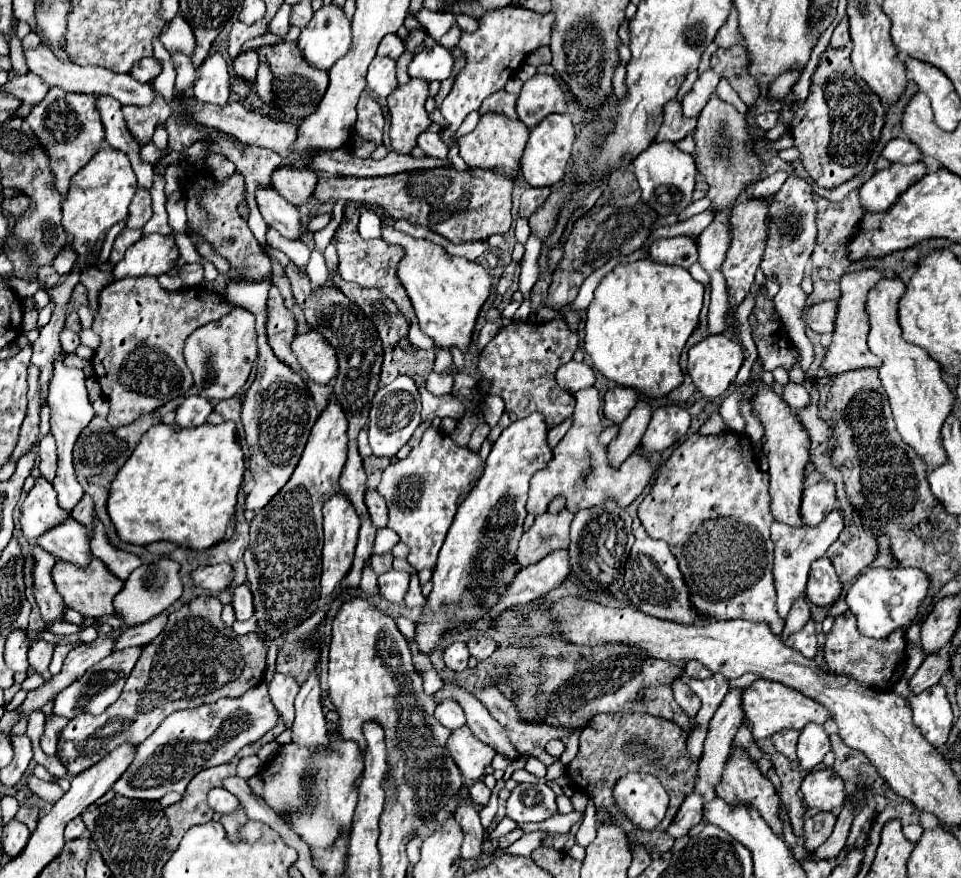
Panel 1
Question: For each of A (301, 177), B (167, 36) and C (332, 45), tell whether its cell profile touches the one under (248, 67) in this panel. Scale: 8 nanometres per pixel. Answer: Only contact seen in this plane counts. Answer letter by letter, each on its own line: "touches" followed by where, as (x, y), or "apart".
A: apart
B: apart
C: apart

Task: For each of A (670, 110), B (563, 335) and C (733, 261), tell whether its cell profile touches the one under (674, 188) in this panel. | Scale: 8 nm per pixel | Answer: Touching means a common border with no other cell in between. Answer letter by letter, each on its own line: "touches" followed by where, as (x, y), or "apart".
A: touches (664, 140)
B: apart
C: apart

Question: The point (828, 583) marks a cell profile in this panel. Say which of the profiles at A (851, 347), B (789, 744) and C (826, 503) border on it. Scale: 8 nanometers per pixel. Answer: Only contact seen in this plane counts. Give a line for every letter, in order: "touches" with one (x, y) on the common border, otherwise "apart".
A: apart
B: apart
C: apart

